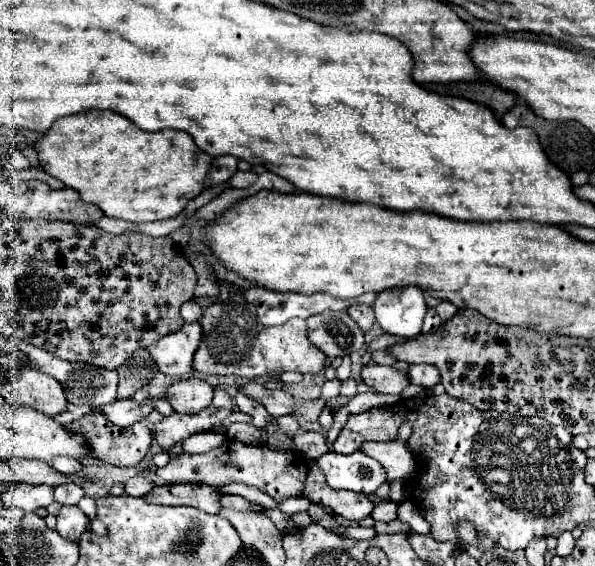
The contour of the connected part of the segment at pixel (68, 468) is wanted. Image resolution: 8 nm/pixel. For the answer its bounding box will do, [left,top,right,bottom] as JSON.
[52,458,82,474]

